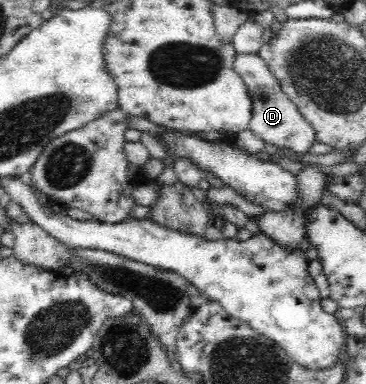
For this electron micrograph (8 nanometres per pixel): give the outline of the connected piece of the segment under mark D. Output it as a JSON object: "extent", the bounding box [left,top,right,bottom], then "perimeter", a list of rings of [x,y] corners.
{"extent":[232,53,316,153],"perimeter":[[[234,53],[232,68],[242,79],[246,93],[250,97],[250,103],[252,103],[249,130],[253,131],[256,137],[278,146],[279,149],[290,148],[298,153],[308,153],[308,148],[316,143],[314,129],[300,115],[298,108],[288,99],[288,96],[283,94],[278,79],[268,68],[268,63],[258,53]]]}

